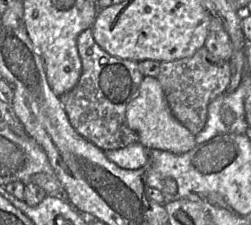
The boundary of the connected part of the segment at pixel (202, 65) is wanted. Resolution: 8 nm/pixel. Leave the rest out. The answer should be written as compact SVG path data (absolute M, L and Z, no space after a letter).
M203 46L191 57L161 62L156 78L163 88L173 116L196 136L206 124L210 102L226 92L231 69L229 61L214 58Z

